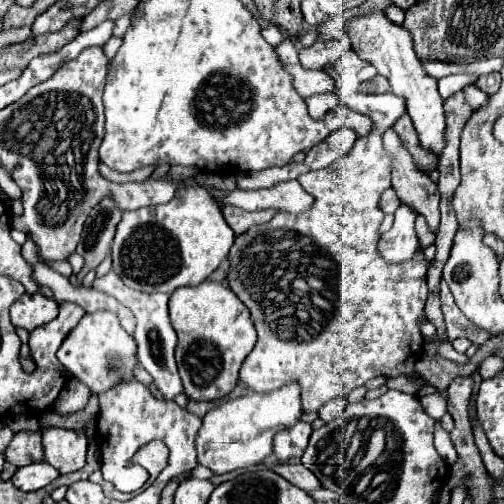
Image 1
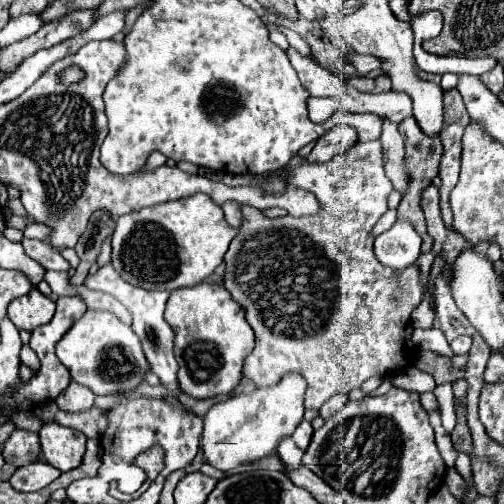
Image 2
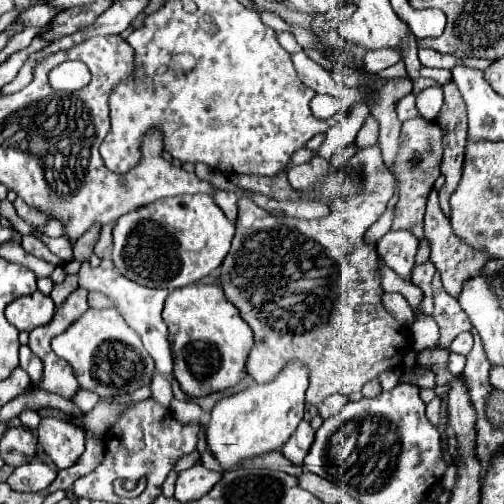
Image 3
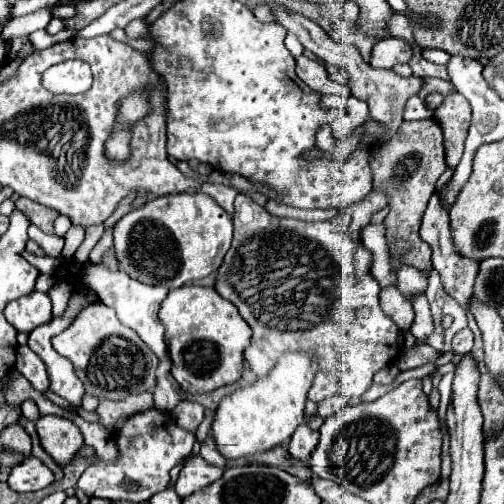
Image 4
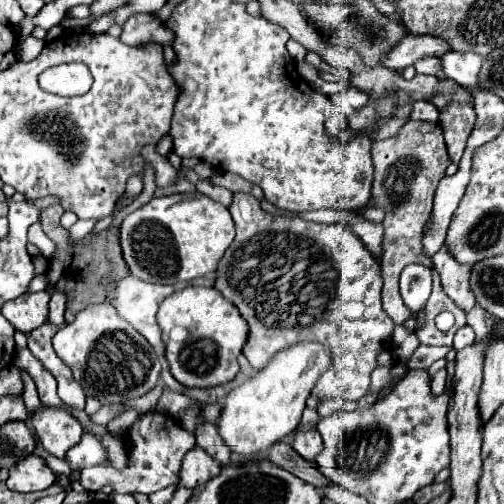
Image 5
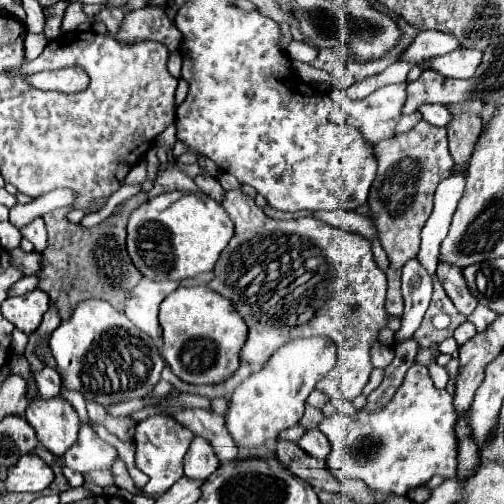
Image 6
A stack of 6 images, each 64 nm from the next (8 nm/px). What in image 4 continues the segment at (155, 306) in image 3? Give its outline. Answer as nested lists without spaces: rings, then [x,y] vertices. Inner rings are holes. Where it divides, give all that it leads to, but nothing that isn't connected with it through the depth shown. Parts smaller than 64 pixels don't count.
[[[88,264],[86,270],[86,282],[92,290],[98,292],[100,300],[116,310],[122,324],[128,324],[132,330],[138,332],[138,336],[148,344],[148,348],[158,356],[158,360],[168,360],[168,348],[164,340],[164,326],[158,320],[158,308],[162,300],[168,296],[168,288],[156,288],[148,284],[140,284],[138,280],[132,280],[126,272],[110,272],[108,268]]]

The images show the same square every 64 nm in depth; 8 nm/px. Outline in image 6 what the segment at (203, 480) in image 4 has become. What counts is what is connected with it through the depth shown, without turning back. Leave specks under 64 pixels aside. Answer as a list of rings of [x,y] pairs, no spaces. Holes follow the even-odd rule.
[[[194,436],[190,450],[186,452],[184,474],[192,480],[206,480],[218,466],[220,460],[216,458],[212,444],[202,436]]]

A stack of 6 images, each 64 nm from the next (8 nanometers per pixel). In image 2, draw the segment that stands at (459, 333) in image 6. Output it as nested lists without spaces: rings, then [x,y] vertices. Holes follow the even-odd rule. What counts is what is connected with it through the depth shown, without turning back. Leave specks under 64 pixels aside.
[[[458,336],[454,342],[450,342],[450,348],[456,354],[468,354],[470,346],[472,346],[472,338],[470,336]]]

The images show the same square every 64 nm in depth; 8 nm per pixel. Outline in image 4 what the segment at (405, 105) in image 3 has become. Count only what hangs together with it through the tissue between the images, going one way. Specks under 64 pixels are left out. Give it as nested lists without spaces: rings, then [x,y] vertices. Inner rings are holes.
[[[412,96],[406,104],[404,120],[428,120],[428,118],[434,118],[434,112],[418,96]]]

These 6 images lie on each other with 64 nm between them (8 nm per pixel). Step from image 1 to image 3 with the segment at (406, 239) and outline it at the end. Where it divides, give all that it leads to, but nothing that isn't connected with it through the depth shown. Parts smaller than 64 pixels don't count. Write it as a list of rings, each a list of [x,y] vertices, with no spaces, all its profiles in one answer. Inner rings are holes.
[[[390,230],[380,244],[376,244],[378,254],[384,258],[384,262],[404,280],[410,280],[412,268],[414,268],[414,254],[418,248],[418,240],[406,232],[406,230]]]

